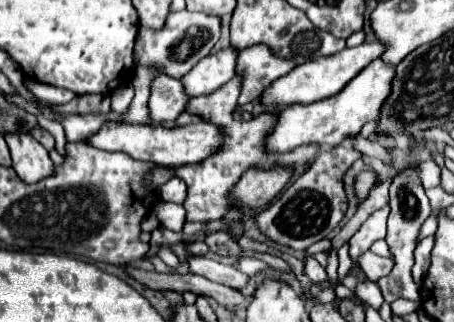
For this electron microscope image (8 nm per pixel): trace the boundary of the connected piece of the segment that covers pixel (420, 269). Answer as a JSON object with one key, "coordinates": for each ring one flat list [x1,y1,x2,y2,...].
{"coordinates":[[423,238,415,250,415,266,413,266,413,280,417,284,423,282,423,274,427,272,427,262,431,262,431,246,433,238]]}

